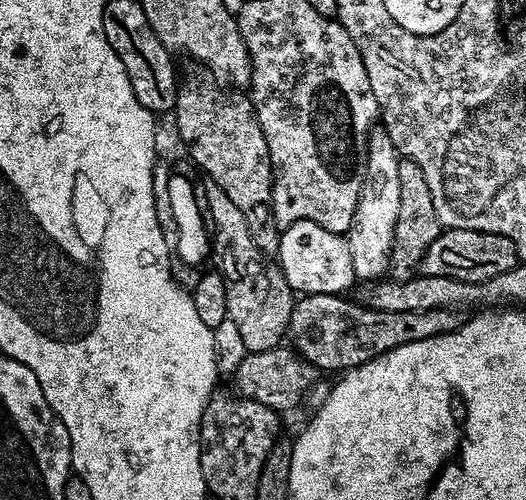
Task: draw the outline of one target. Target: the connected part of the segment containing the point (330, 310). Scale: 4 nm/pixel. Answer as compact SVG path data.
M343 294L300 295L292 305L290 325L288 326L291 346L296 354L301 355L306 361L310 361L321 372L343 373L390 349L398 349L398 345L410 345L410 341L426 341L426 337L438 337L442 333L450 333L463 325L466 318L463 310L451 307L435 307L414 313L386 313L385 311L375 311L373 307L363 306L359 302L351 303L350 300L344 298L348 297Z

